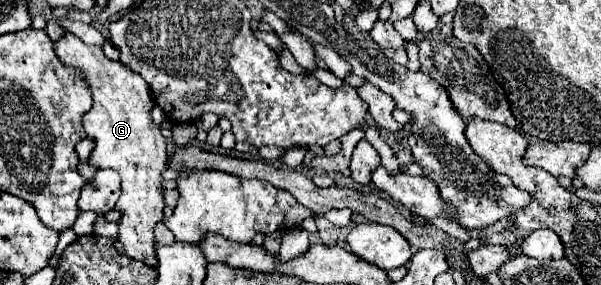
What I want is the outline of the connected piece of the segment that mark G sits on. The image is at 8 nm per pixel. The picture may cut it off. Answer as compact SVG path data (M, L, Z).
M66 33L66 37L56 41L54 45L64 65L78 67L92 87L94 105L84 115L84 131L86 135L94 137L94 151L88 163L96 169L114 169L120 175L122 191L116 209L122 213L122 219L118 223L118 239L122 241L128 257L156 269L156 247L152 229L164 219L162 171L168 169L168 155L160 127L154 125L150 119L154 101L148 83L138 73L132 73L126 65L110 61L100 47L86 45L72 33Z

